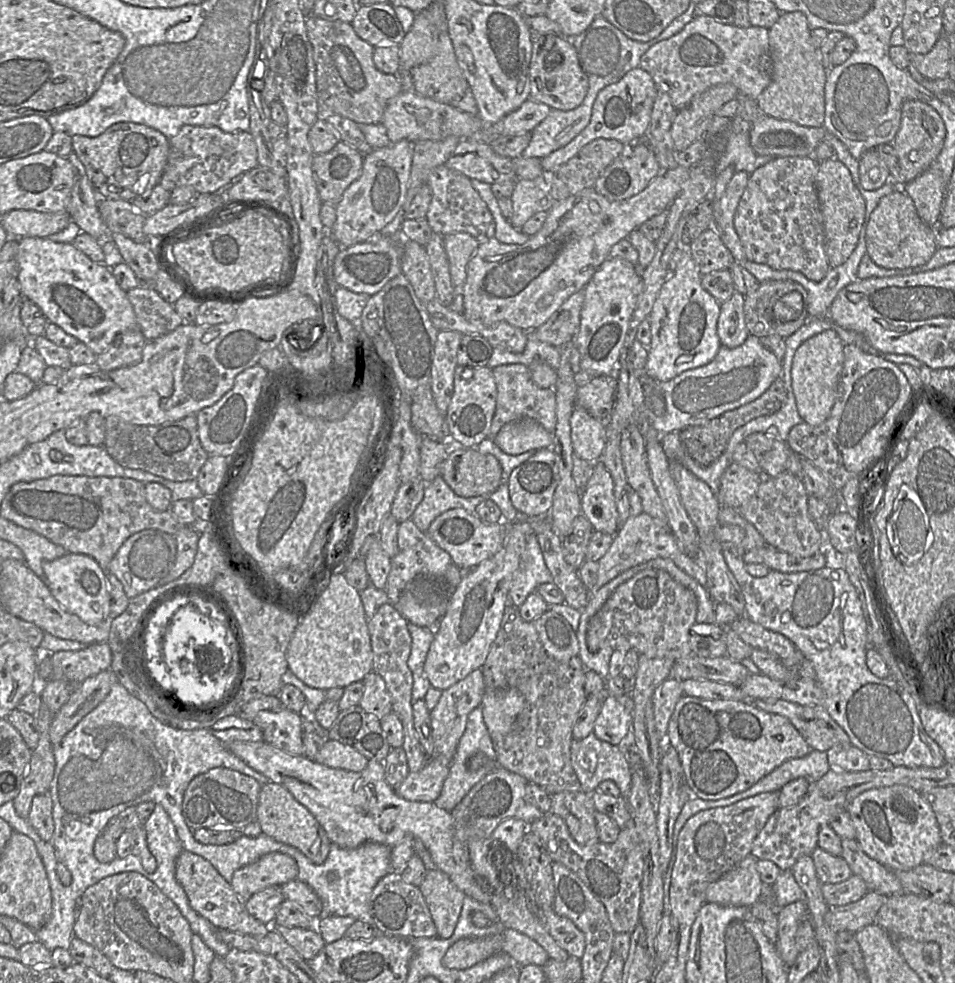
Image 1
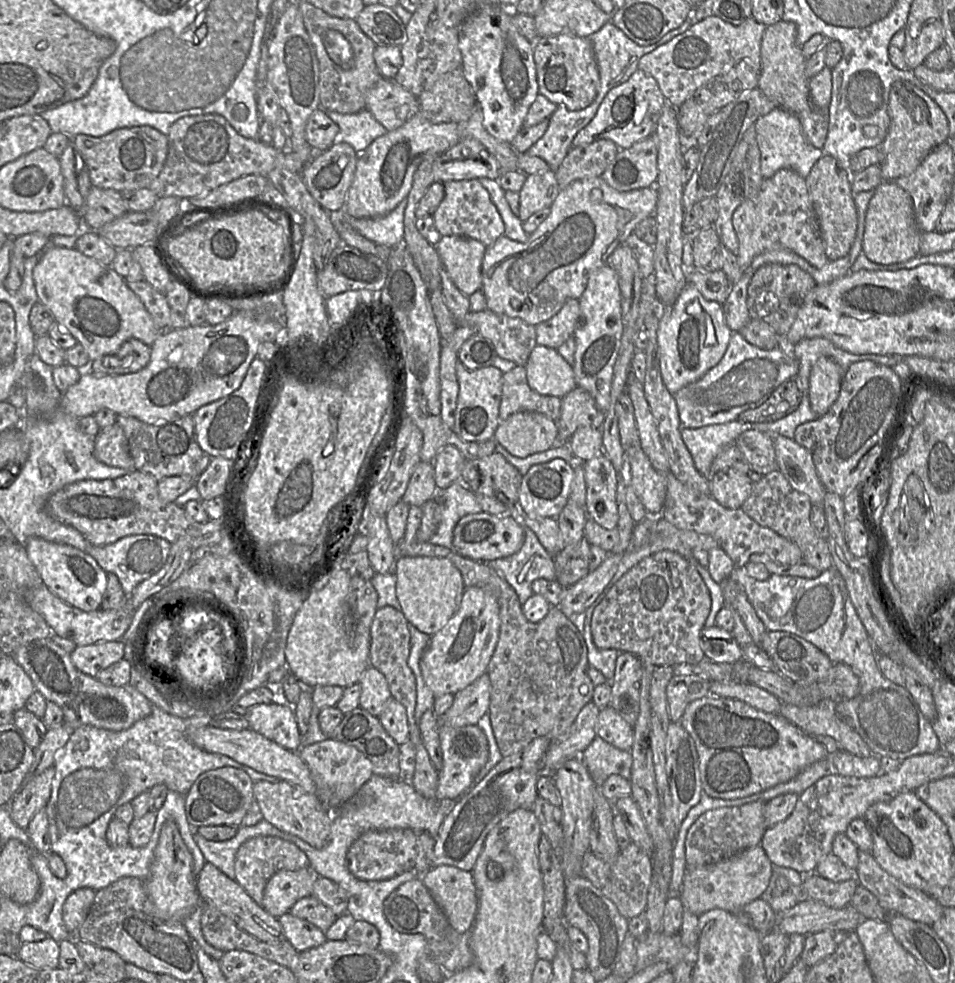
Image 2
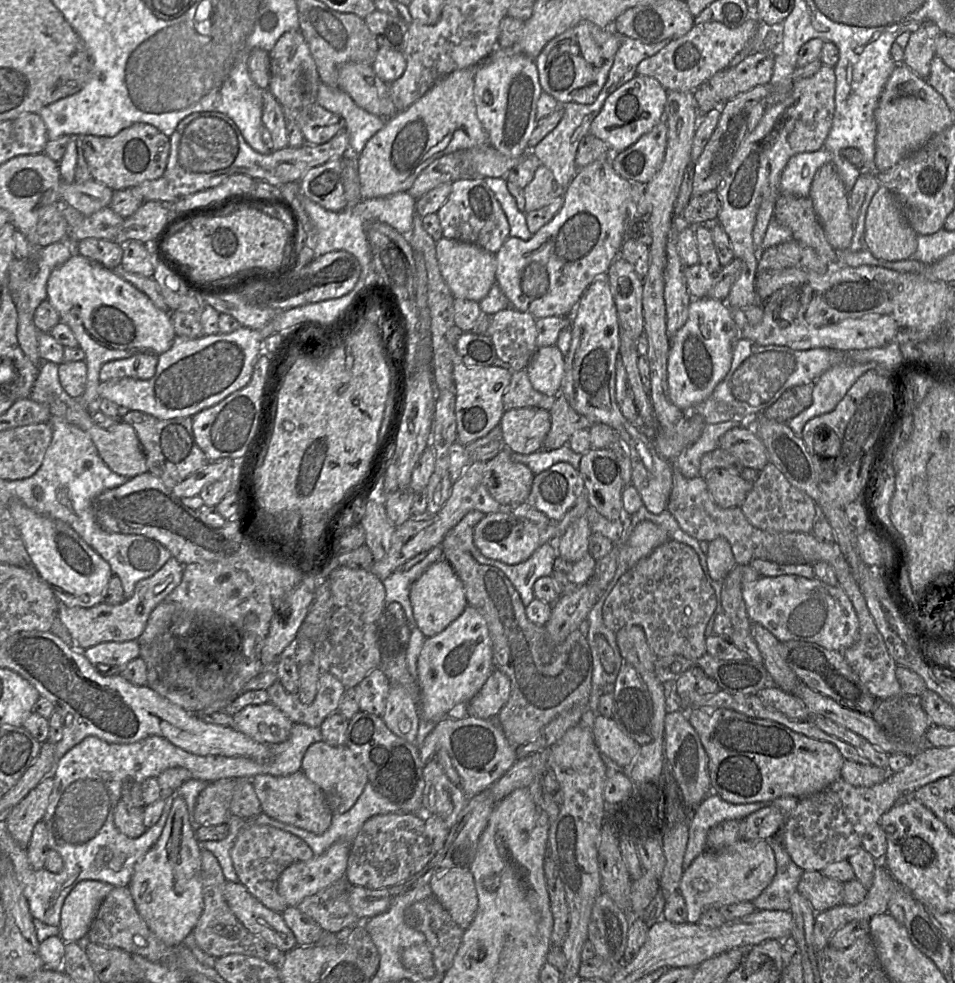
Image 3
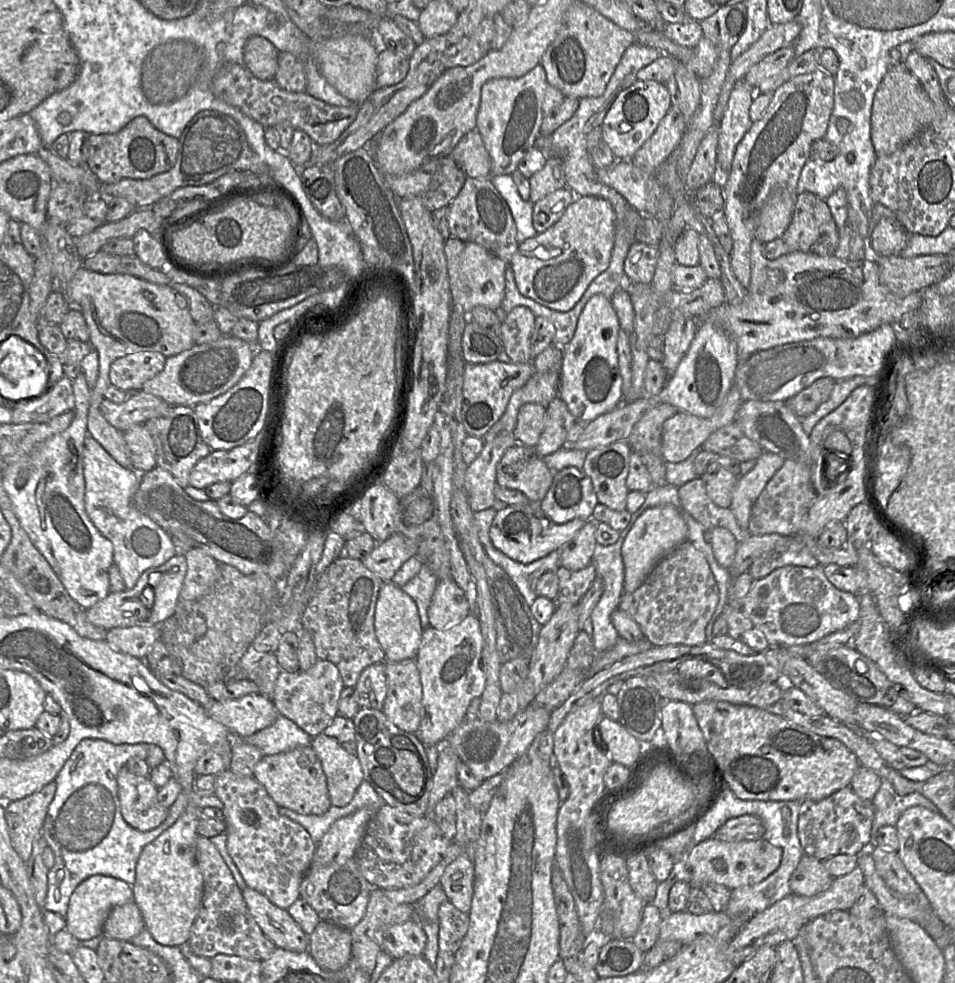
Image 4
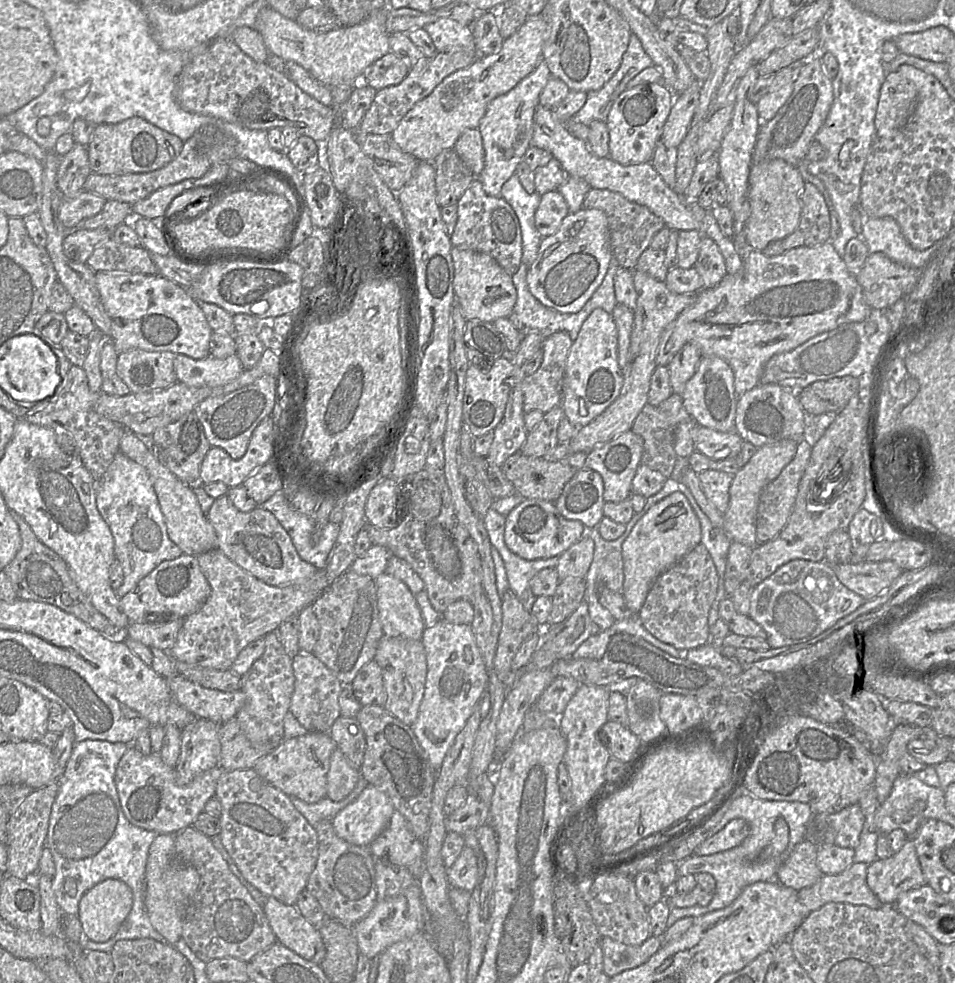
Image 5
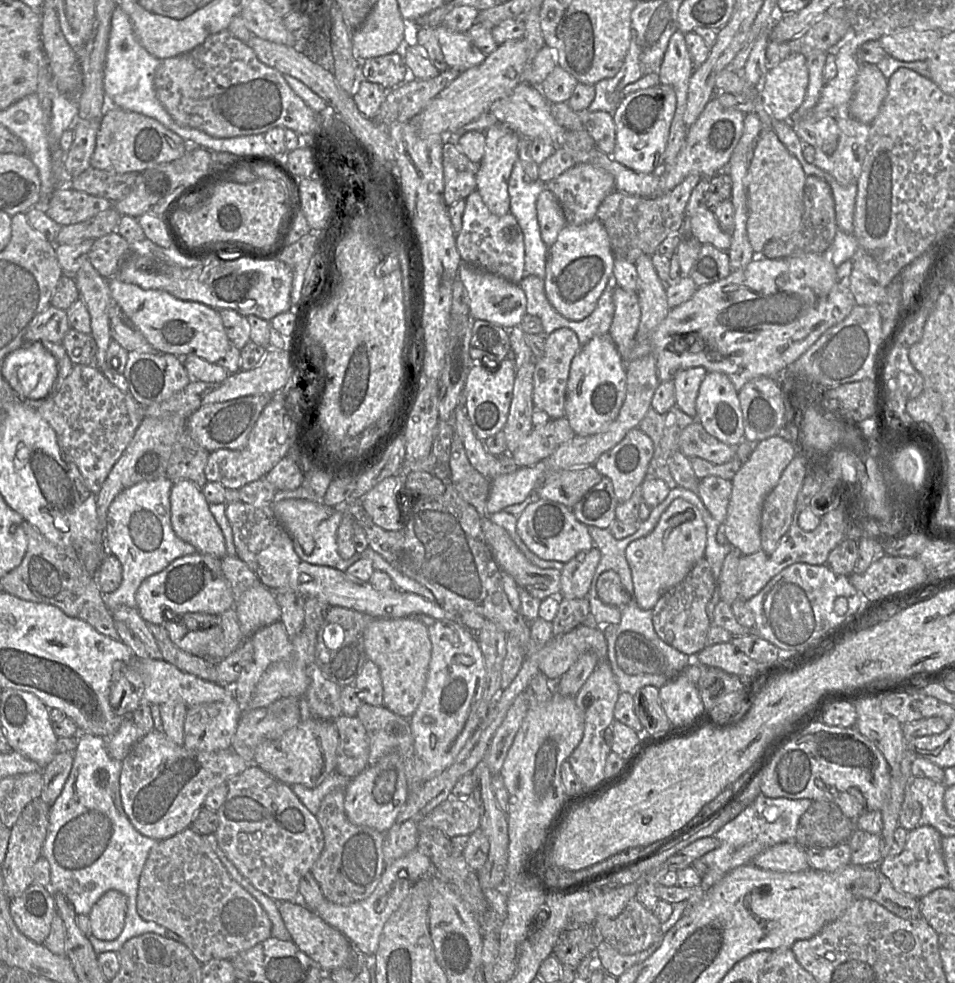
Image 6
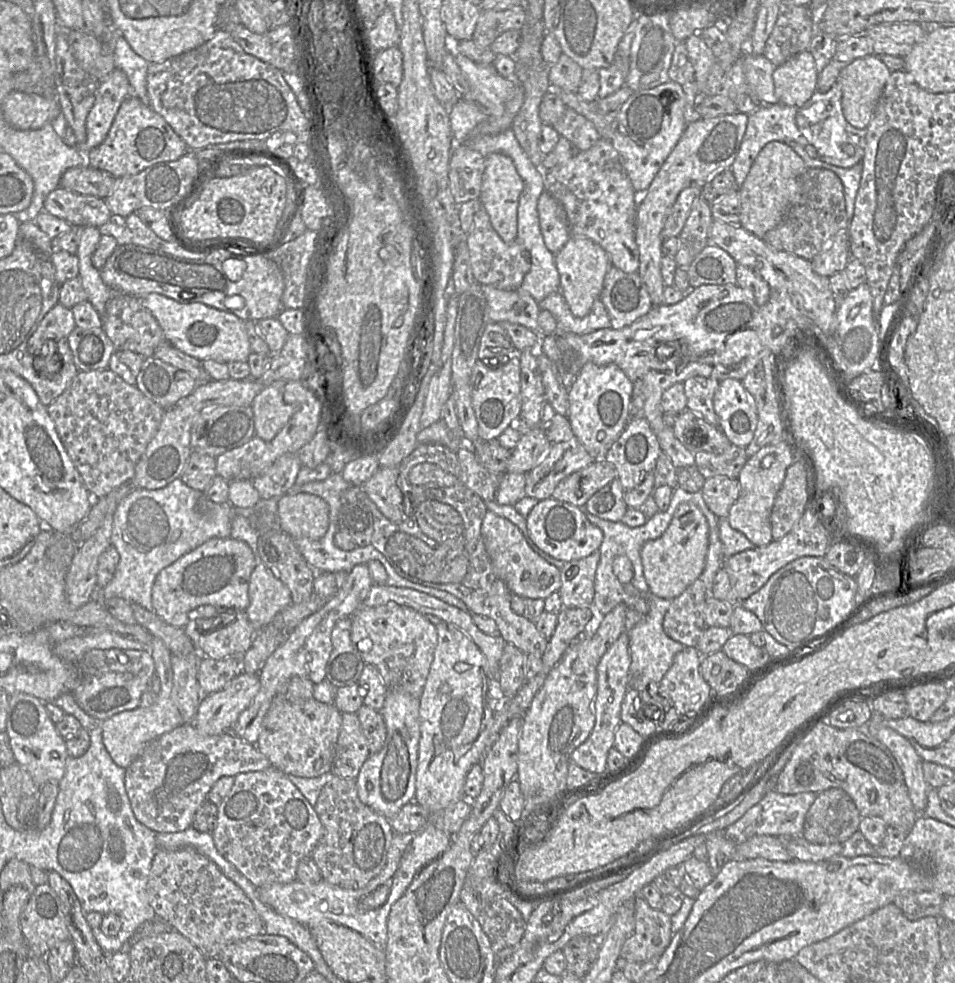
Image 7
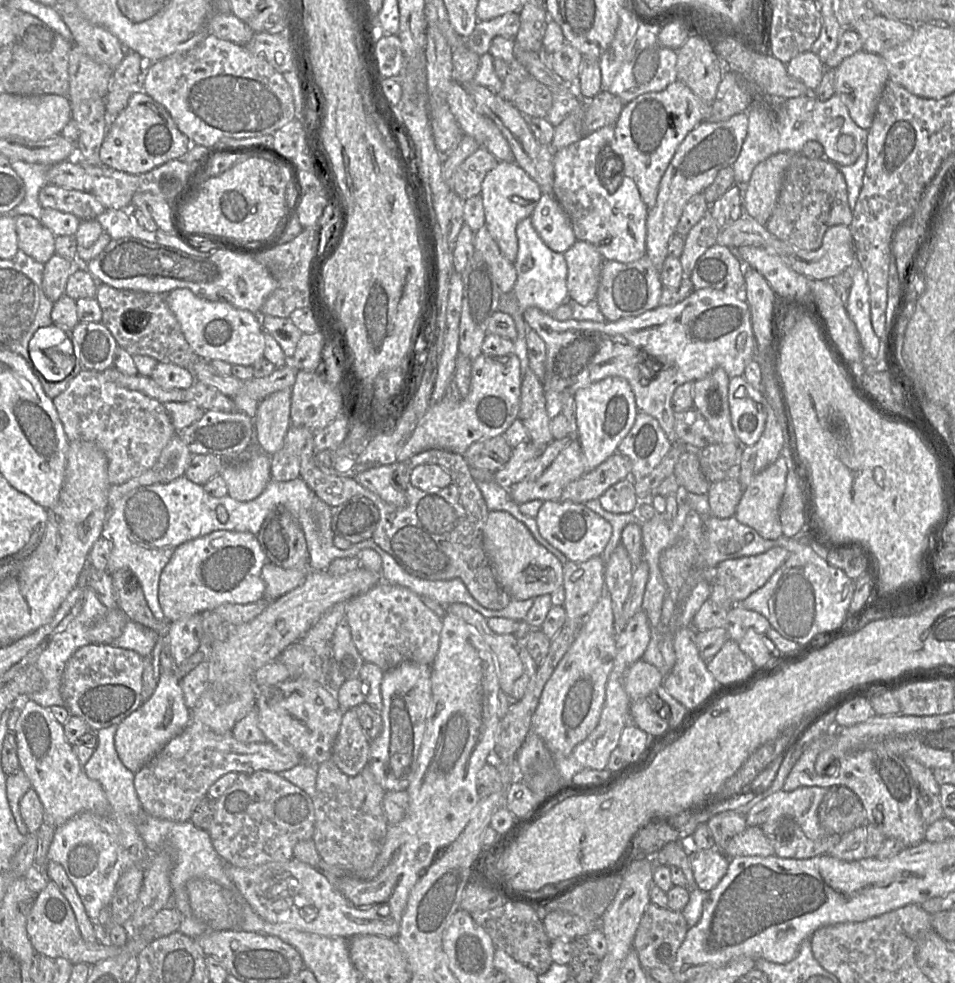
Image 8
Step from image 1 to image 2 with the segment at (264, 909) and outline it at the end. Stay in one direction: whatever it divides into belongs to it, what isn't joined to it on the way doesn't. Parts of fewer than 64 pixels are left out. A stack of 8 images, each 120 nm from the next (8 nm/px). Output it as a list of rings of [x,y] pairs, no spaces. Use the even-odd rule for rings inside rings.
[[[309,866],[296,871],[281,870],[266,884],[261,906],[270,915],[279,918],[289,912],[299,899],[312,895],[319,877]]]

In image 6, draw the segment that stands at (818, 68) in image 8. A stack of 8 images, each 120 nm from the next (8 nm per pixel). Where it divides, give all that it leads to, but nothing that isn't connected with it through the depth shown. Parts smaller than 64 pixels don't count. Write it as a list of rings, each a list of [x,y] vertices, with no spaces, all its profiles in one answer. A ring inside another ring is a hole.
[[[792,53],[776,66],[770,66],[761,82],[761,96],[766,108],[777,120],[788,120],[802,104],[809,83],[806,55]]]

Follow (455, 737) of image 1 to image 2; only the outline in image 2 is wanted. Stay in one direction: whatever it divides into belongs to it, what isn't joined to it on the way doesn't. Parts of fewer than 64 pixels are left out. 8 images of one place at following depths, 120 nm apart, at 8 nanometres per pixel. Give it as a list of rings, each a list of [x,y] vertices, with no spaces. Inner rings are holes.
[[[487,672],[454,694],[452,706],[438,718],[440,723],[463,727],[475,725],[489,710],[491,682]]]

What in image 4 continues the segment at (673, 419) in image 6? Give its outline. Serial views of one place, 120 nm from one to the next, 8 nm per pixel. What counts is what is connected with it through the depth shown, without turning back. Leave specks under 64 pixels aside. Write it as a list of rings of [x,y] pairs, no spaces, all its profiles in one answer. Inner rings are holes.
[[[661,403],[645,412],[633,426],[627,440],[633,452],[662,457],[663,423],[678,411],[669,403]]]

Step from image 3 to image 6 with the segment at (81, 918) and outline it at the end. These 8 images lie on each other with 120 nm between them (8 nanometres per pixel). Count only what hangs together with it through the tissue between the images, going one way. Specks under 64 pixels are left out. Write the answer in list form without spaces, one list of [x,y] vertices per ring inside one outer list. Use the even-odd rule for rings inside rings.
[[[108,890],[93,905],[88,914],[93,936],[113,941],[122,932],[127,913],[127,898],[118,890]]]

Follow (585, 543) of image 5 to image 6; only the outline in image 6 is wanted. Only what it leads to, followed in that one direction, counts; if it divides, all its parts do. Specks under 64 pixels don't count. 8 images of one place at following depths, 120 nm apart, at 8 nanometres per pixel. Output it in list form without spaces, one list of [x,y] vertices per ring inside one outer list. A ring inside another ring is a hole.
[[[593,546],[566,562],[561,569],[561,591],[558,596],[566,599],[587,598],[599,561],[600,550]]]

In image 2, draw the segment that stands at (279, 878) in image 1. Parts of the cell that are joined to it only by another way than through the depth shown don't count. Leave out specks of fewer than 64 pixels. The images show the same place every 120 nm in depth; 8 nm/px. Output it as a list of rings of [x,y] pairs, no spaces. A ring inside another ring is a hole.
[[[255,836],[245,841],[236,853],[235,880],[261,905],[266,884],[274,874],[281,870],[296,871],[308,866],[307,855],[294,843],[275,836]]]

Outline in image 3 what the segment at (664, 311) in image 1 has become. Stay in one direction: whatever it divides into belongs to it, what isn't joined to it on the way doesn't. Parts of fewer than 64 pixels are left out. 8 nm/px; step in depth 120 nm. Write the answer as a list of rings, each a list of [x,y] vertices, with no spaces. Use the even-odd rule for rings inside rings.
[[[703,297],[692,299],[688,319],[670,338],[668,387],[673,404],[684,412],[705,401],[729,372],[740,329],[726,301]]]

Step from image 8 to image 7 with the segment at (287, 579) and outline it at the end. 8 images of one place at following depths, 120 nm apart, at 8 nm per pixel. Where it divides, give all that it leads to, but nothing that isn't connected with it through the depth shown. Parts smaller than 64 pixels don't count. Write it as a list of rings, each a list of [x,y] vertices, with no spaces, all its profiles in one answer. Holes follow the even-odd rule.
[[[258,562],[249,579],[249,605],[245,613],[258,632],[291,604],[289,588],[263,563]]]

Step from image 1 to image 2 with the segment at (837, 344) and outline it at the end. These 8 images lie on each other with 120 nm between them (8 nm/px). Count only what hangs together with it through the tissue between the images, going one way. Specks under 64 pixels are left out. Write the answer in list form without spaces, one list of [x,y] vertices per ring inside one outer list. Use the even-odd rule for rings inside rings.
[[[825,356],[817,359],[809,378],[809,401],[819,417],[824,416],[837,400],[842,379],[842,369],[835,361]]]

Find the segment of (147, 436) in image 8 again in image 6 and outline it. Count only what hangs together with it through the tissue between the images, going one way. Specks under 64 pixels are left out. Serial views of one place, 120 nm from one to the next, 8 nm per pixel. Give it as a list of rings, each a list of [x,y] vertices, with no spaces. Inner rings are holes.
[[[77,364],[51,396],[37,409],[57,435],[58,444],[80,470],[88,489],[98,494],[111,469],[144,420],[144,406],[113,385],[94,365]]]

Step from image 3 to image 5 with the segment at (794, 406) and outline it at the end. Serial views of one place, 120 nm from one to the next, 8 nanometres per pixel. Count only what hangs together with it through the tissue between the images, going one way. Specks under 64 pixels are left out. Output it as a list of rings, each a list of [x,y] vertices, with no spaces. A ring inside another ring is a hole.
[[[836,377],[816,381],[796,392],[798,401],[808,417],[835,412],[840,413],[859,390],[859,378]]]

